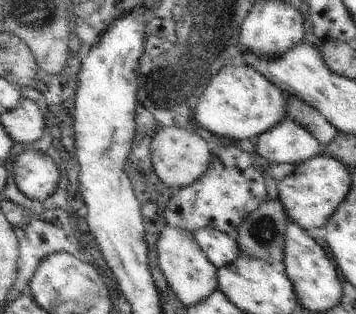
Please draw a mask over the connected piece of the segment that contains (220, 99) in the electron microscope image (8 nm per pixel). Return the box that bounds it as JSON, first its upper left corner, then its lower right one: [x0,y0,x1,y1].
[193,61,287,141]

